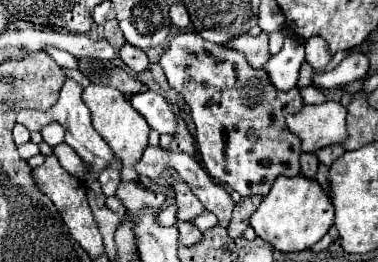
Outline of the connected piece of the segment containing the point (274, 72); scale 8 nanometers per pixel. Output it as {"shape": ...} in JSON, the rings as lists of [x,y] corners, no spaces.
{"shape":[[[288,35],[282,51],[272,55],[270,61],[266,61],[264,69],[276,89],[290,91],[292,87],[296,87],[298,71],[300,71],[300,65],[304,63],[304,45],[300,43],[304,41],[294,35]]]}

